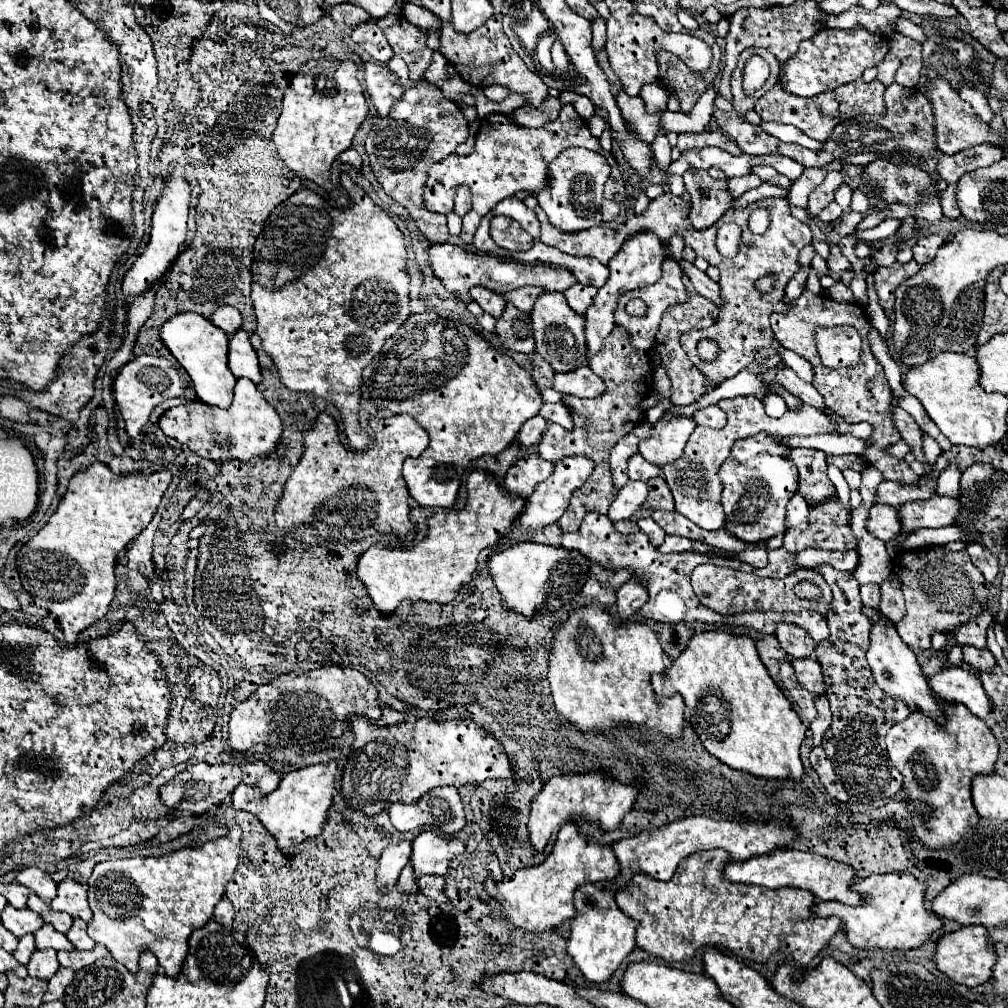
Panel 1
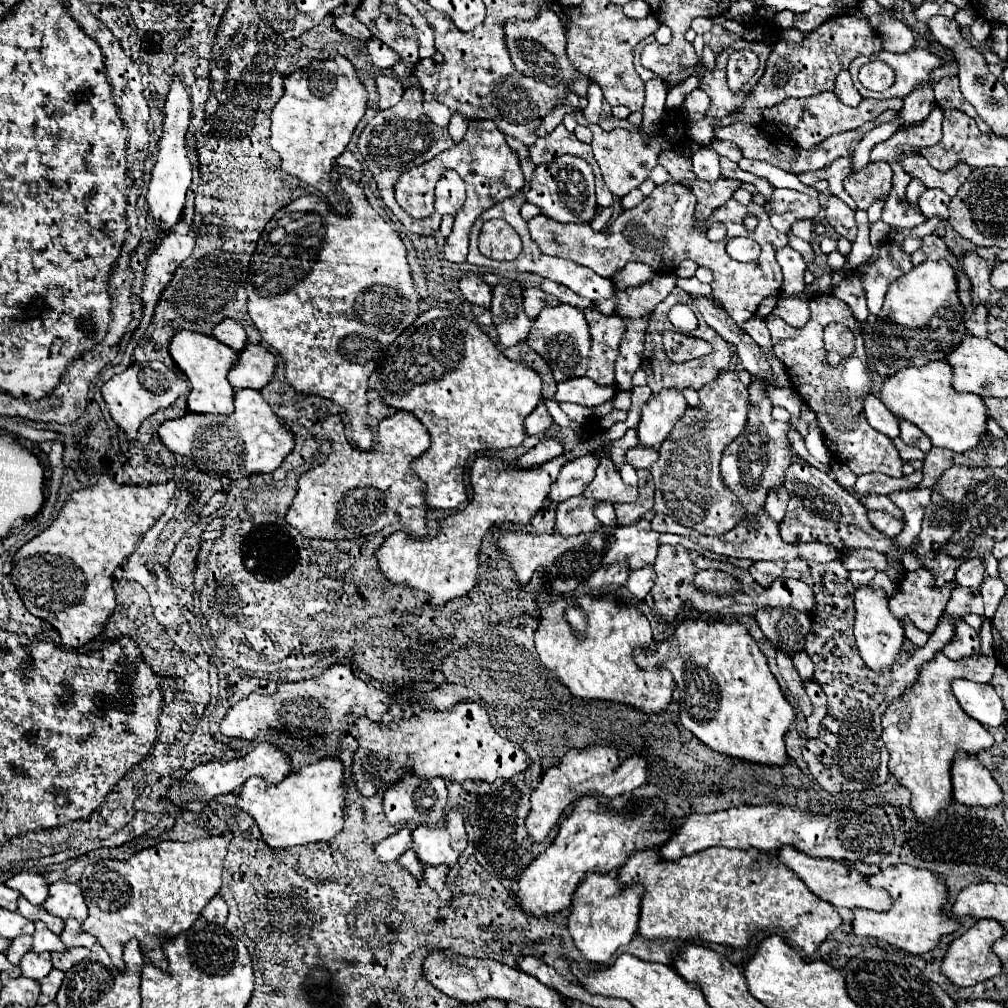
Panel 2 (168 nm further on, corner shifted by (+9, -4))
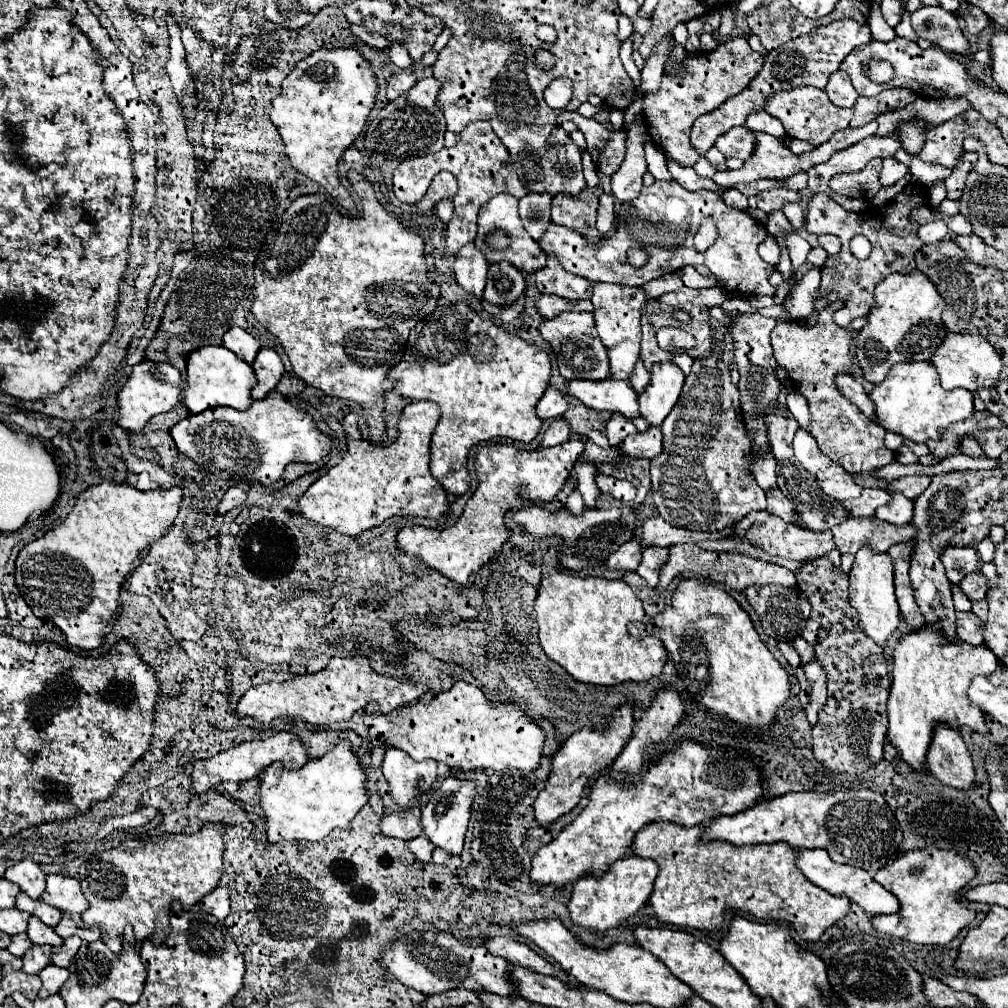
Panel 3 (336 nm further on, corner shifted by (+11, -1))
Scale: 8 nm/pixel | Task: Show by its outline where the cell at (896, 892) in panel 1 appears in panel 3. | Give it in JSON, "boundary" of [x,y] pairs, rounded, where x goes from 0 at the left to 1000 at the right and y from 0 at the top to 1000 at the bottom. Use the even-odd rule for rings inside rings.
{"boundary":[[[919,840],[919,844],[901,844],[889,850],[885,858],[875,860],[867,868],[867,874],[871,874],[875,880],[883,882],[891,890],[893,904],[887,908],[867,908],[865,920],[873,926],[905,936],[942,936],[952,926],[952,922],[960,920],[968,910],[968,904],[948,894],[948,886],[952,886],[952,882],[958,880],[966,868],[968,866],[964,856],[960,856],[960,852],[956,852],[954,848],[948,848],[948,844],[933,844],[929,840]]]}

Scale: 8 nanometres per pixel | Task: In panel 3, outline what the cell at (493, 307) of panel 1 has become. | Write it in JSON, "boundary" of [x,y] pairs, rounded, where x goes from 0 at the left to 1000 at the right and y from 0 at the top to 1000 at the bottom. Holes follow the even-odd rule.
{"boundary":[[[468,241],[460,243],[450,259],[450,275],[458,287],[478,297],[478,289],[484,275],[484,259],[476,249],[468,245]]]}

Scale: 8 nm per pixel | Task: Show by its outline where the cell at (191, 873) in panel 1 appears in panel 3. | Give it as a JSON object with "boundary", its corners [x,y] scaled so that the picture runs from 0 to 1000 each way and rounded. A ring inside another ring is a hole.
{"boundary":[[[204,816],[202,822],[190,828],[157,828],[149,832],[127,832],[121,834],[117,840],[95,846],[89,852],[85,852],[79,858],[79,878],[85,894],[89,900],[81,906],[81,914],[89,920],[97,920],[101,924],[101,934],[113,943],[119,943],[121,924],[125,918],[131,918],[133,928],[137,934],[149,932],[153,938],[163,936],[163,930],[169,926],[169,898],[177,894],[183,904],[188,904],[190,898],[194,898],[202,888],[214,882],[222,858],[220,858],[220,846],[222,846],[222,816]]]}

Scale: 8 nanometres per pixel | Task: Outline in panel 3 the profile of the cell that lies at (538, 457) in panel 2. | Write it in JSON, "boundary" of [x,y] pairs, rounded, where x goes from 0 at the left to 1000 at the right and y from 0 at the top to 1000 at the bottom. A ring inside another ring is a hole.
{"boundary":[[[552,416],[552,418],[548,418],[546,426],[542,426],[540,436],[538,436],[538,443],[550,443],[550,441],[556,441],[563,436],[565,436],[565,422],[560,416]]]}

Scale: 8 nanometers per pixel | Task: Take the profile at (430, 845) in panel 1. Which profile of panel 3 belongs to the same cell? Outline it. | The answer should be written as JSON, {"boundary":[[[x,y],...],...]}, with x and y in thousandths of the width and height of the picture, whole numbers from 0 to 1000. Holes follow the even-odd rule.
{"boundary":[[[444,771],[438,775],[438,779],[429,787],[427,795],[423,797],[423,801],[419,803],[419,822],[421,828],[425,830],[425,834],[431,840],[440,842],[446,848],[456,848],[458,846],[458,838],[460,838],[460,828],[464,822],[464,814],[466,814],[466,803],[468,803],[468,793],[472,789],[470,783],[470,775],[464,773],[450,773]]]}

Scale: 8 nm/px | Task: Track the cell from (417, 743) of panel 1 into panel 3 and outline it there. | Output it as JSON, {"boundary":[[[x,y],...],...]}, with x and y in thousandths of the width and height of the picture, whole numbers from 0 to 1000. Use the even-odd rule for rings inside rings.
{"boundary":[[[452,676],[444,686],[438,686],[431,689],[423,697],[413,697],[407,701],[395,701],[383,709],[377,707],[377,701],[373,697],[367,697],[361,703],[361,719],[367,727],[367,739],[365,743],[373,741],[393,741],[403,743],[403,747],[413,755],[431,753],[437,757],[442,757],[446,763],[456,765],[500,765],[500,763],[518,763],[528,765],[536,757],[538,739],[540,739],[540,725],[532,721],[532,717],[522,711],[522,707],[516,701],[510,701],[508,697],[488,697],[480,691],[480,688],[462,676]]]}

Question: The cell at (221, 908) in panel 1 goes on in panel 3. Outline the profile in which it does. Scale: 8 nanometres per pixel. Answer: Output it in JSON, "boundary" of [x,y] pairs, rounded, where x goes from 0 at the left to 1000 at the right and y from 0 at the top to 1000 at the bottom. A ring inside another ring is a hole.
{"boundary":[[[214,880],[210,886],[206,886],[204,890],[198,892],[198,902],[202,906],[212,908],[216,914],[222,914],[222,910],[228,906],[228,892],[226,892],[226,884],[222,880]]]}

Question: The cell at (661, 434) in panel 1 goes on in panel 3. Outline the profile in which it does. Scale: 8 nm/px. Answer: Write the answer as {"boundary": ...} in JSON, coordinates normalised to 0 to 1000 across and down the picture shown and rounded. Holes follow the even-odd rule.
{"boundary":[[[653,360],[639,390],[633,394],[635,414],[645,422],[655,422],[671,402],[679,382],[679,372],[669,360]]]}

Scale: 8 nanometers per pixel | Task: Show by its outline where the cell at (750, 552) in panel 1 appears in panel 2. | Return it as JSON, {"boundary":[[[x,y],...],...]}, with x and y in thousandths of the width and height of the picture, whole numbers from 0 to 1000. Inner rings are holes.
{"boundary":[[[748,558],[744,562],[746,573],[762,581],[770,573],[790,573],[800,577],[808,585],[810,603],[806,609],[806,623],[800,633],[802,651],[806,653],[810,667],[808,673],[815,681],[817,688],[821,690],[821,708],[815,714],[813,728],[800,736],[796,742],[798,756],[802,758],[804,768],[810,772],[810,776],[821,784],[823,788],[833,784],[861,784],[867,780],[873,780],[881,774],[881,748],[879,740],[875,740],[875,708],[881,702],[881,698],[895,690],[901,681],[905,681],[911,673],[911,663],[927,653],[929,647],[935,645],[937,639],[942,637],[946,629],[944,613],[954,613],[960,607],[966,607],[970,611],[976,611],[974,591],[972,585],[966,583],[954,583],[946,581],[942,595],[938,599],[938,607],[935,609],[929,625],[923,629],[923,635],[907,647],[907,651],[899,659],[887,659],[879,661],[875,669],[867,669],[863,665],[849,643],[847,637],[847,581],[841,575],[841,565],[833,558]]]}

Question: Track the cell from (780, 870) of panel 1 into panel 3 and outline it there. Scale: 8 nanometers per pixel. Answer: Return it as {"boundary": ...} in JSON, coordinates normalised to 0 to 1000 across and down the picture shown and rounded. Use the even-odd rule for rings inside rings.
{"boundary":[[[792,842],[790,844],[790,860],[796,864],[796,868],[802,874],[810,876],[812,880],[821,884],[823,888],[841,890],[843,896],[853,898],[863,910],[871,908],[871,906],[889,906],[893,900],[891,892],[883,884],[879,884],[873,876],[869,876],[861,864],[851,862],[851,860],[843,860],[843,858],[831,858],[823,852],[823,848],[817,842]]]}

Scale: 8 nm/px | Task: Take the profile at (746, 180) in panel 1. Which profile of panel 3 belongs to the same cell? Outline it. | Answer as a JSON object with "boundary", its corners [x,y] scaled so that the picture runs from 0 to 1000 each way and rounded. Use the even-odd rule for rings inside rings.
{"boundary":[[[722,188],[722,189],[718,189],[716,191],[716,195],[720,197],[720,201],[724,203],[724,205],[728,205],[728,207],[742,207],[742,197],[732,189],[732,188]]]}

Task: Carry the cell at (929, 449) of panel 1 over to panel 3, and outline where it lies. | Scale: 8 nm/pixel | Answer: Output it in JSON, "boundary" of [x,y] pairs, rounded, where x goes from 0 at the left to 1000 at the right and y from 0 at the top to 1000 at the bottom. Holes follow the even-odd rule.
{"boundary":[[[893,473],[893,475],[885,475],[879,481],[879,487],[883,489],[895,489],[901,495],[909,495],[923,479],[923,473]]]}

